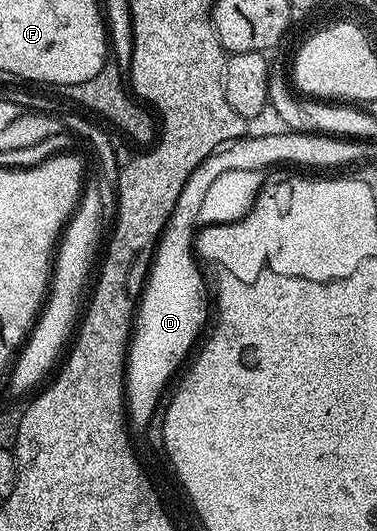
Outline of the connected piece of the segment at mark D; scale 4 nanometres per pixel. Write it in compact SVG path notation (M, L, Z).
M280 136L236 138L206 156L206 160L202 160L202 164L190 172L190 180L182 184L178 204L174 204L174 212L170 212L164 233L156 243L128 347L126 414L133 427L136 425L138 429L144 430L151 424L155 414L157 417L164 385L171 380L172 373L180 365L185 365L201 337L200 329L204 321L210 318L210 290L200 290L200 278L196 278L196 270L192 270L192 258L188 258L188 237L192 236L192 218L196 218L196 210L200 210L200 194L209 191L210 184L214 184L214 180L226 172L249 166L264 166L264 162L276 162L276 158L300 158L303 155L303 144L280 142Z

